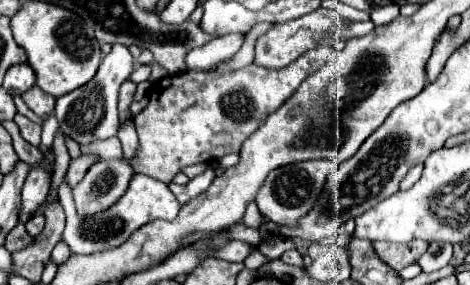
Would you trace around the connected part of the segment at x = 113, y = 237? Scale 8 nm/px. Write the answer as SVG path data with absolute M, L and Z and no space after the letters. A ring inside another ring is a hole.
M135 174L131 178L127 192L121 196L121 200L115 206L111 206L107 212L91 216L91 218L83 218L75 212L73 196L71 196L69 188L65 186L65 182L59 188L59 202L61 202L61 206L67 214L67 244L69 244L71 252L75 252L75 254L89 254L89 252L95 252L95 250L119 246L131 236L131 232L135 232L143 224L159 220L159 218L173 220L177 216L179 208L181 208L181 204L177 202L177 198L173 196L173 192L169 190L167 184L157 182L157 180L153 180L145 174L143 176Z

